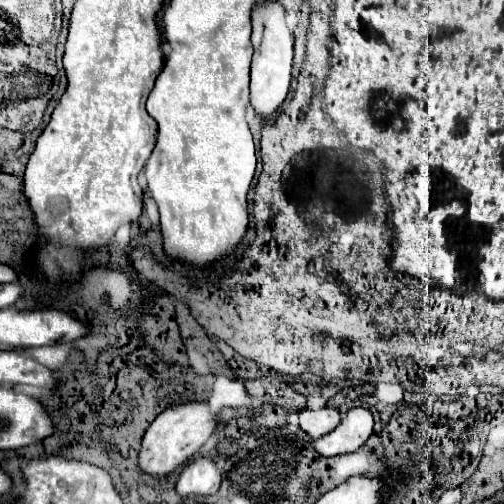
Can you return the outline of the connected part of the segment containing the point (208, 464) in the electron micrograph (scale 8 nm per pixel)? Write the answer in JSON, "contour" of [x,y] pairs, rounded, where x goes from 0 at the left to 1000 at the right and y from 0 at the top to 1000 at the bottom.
{"contour":[[[393,905],[365,921],[349,972],[361,984],[417,984],[437,968],[437,933],[413,905]]]}

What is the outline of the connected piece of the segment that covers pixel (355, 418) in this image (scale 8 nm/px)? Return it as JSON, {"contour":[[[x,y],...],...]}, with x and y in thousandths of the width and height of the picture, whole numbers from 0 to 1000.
{"contour":[[[698,810],[687,817],[679,837],[643,869],[627,873],[627,893],[635,905],[679,905],[706,897],[738,861],[742,833],[738,817],[726,810]]]}

